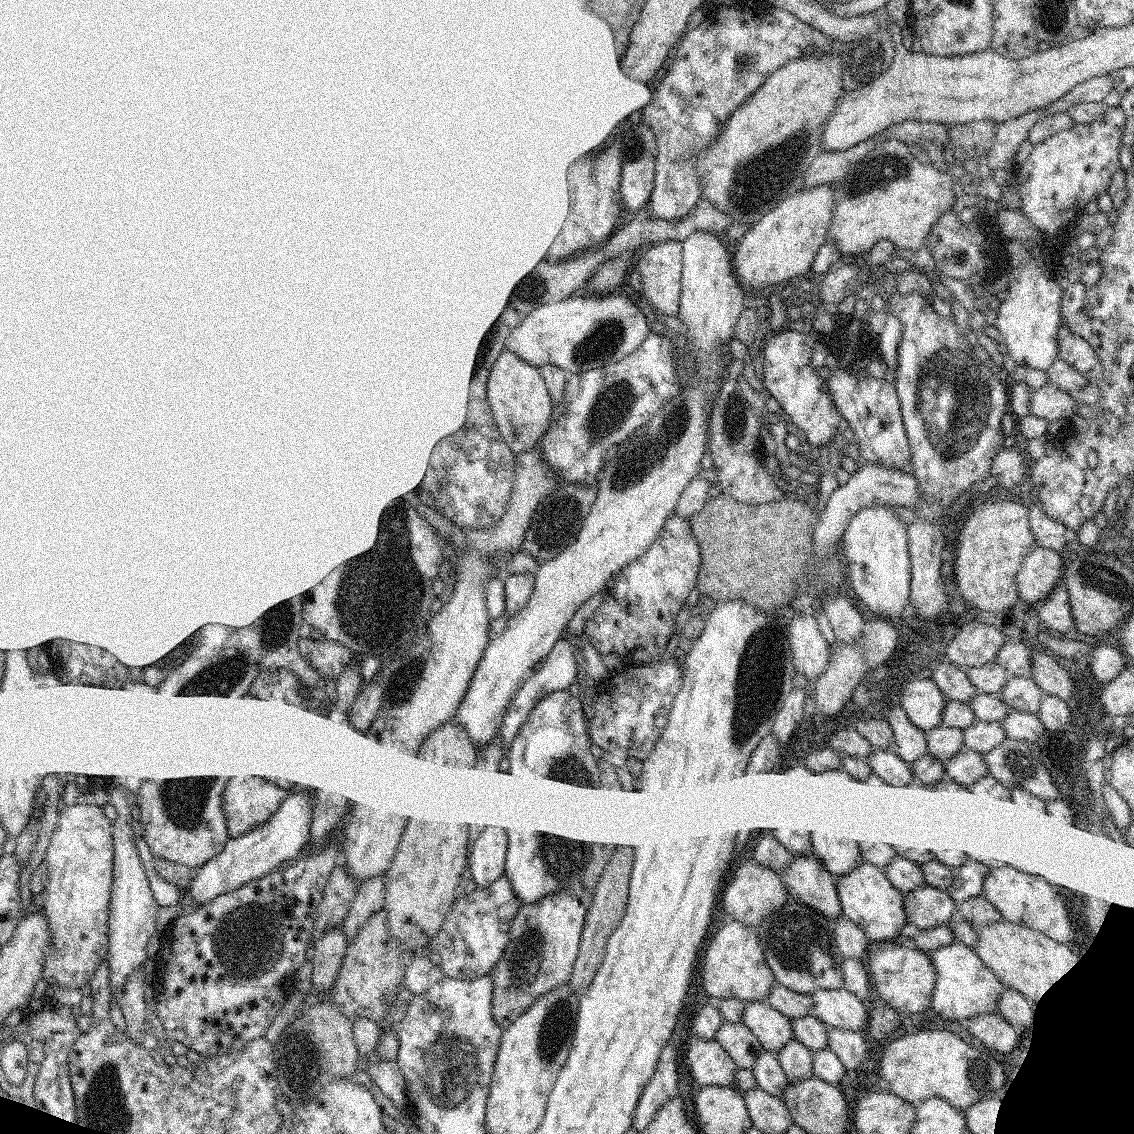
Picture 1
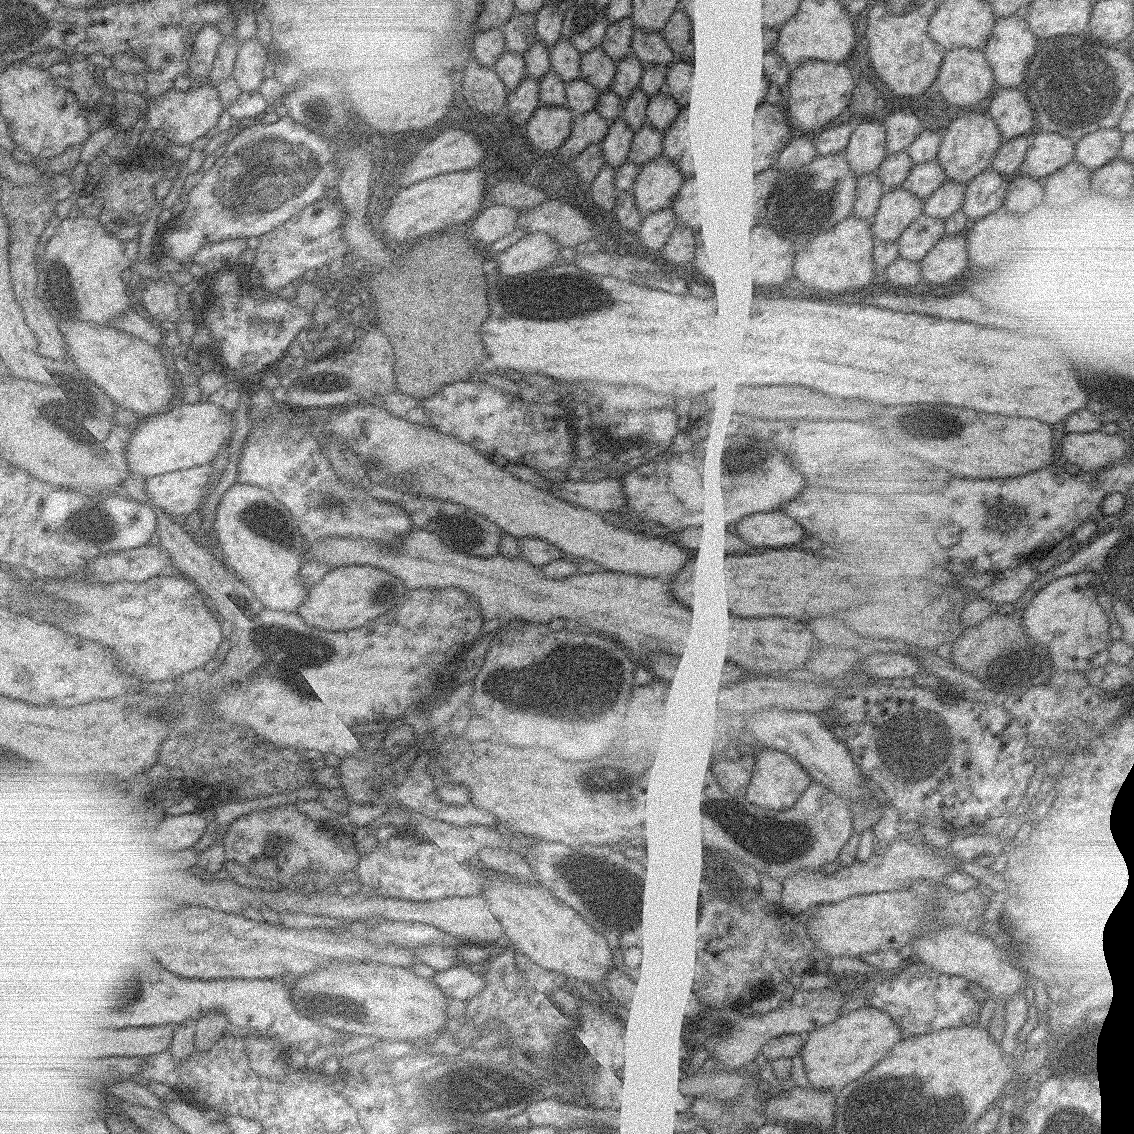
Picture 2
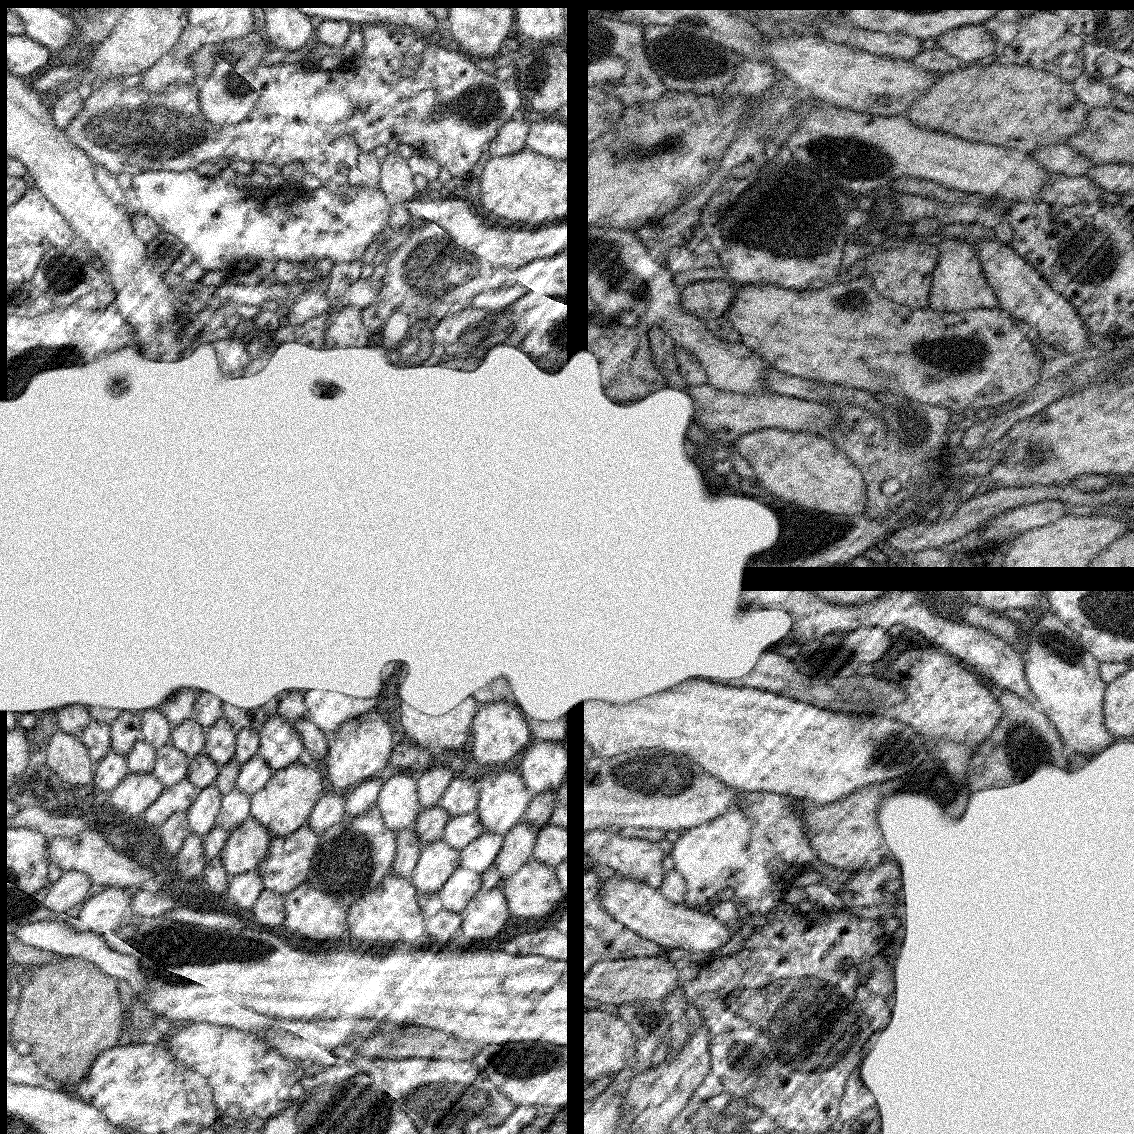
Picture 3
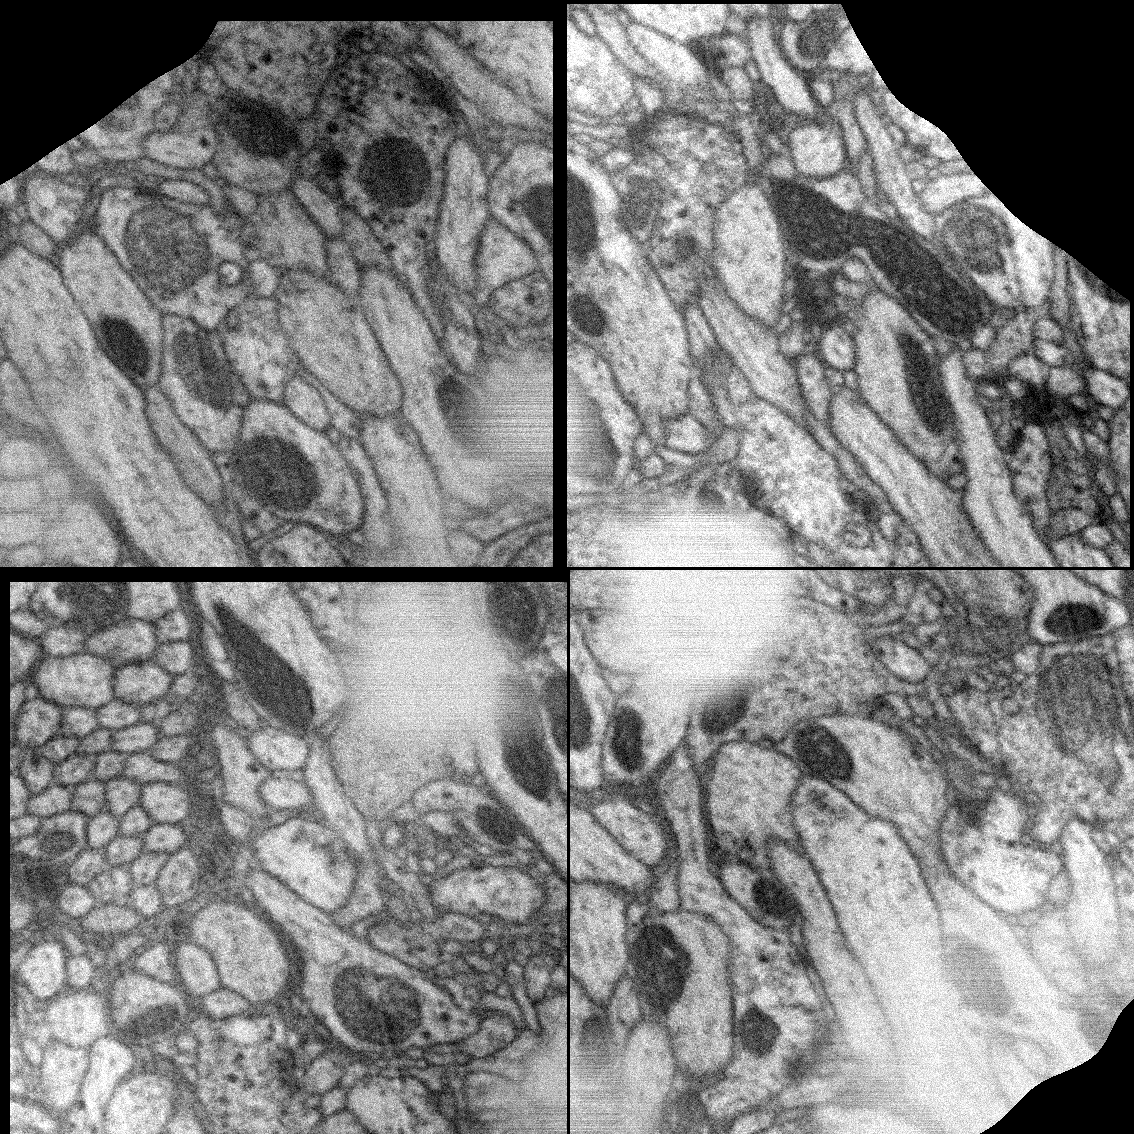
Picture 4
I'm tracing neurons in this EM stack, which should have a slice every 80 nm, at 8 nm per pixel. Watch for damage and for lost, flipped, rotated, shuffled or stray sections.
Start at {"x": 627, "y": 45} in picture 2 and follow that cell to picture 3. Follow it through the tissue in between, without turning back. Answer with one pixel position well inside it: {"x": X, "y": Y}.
{"x": 208, "y": 709}

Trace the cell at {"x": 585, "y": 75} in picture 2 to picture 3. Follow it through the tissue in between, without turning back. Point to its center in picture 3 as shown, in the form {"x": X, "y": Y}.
{"x": 189, "y": 738}

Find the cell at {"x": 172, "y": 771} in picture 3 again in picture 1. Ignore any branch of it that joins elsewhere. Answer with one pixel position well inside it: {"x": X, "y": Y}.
{"x": 945, "y": 742}

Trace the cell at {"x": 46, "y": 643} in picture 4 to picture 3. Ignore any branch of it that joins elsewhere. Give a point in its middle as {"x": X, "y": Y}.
{"x": 330, "y": 808}

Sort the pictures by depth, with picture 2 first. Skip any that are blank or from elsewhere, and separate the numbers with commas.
2, 1, 4, 3

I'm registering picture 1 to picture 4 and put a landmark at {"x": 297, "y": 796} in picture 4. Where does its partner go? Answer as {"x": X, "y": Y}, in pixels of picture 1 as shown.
{"x": 833, "y": 598}

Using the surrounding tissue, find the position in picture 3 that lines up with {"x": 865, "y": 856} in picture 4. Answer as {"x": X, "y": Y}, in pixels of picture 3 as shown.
{"x": 817, "y": 758}

